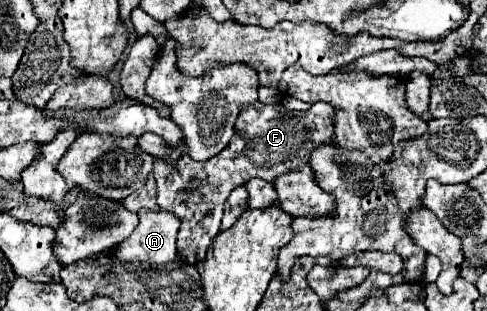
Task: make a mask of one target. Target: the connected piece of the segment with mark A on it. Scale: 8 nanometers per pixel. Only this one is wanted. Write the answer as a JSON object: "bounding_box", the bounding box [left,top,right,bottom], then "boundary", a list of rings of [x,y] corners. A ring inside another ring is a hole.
{"bounding_box":[115,211,179,265],"boundary":[[[139,211],[139,225],[127,241],[115,247],[115,257],[121,263],[149,263],[161,265],[175,261],[179,217],[167,211]]]}

